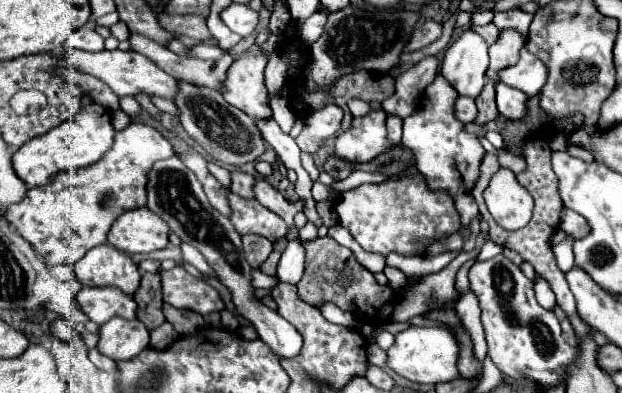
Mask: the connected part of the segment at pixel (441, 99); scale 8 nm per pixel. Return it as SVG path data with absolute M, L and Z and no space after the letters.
M440 74L435 75L433 83L425 87L425 93L413 111L413 115L403 119L403 139L401 145L413 151L415 165L419 173L423 173L425 183L431 191L445 191L455 201L455 207L461 215L461 229L469 227L473 219L477 219L477 203L473 199L473 187L477 185L481 163L485 157L485 149L475 133L469 133L465 129L465 123L461 123L455 117L455 101L458 93L445 81Z

